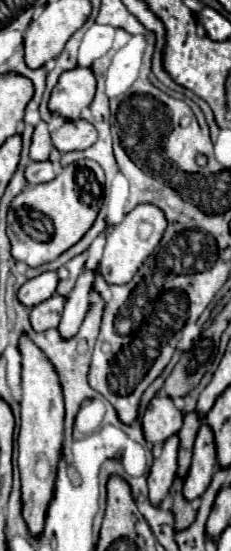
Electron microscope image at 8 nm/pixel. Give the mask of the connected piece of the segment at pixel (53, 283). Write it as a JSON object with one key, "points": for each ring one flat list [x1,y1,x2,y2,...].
{"points":[[44,272,22,284,22,288,18,290,18,300,26,308,34,308,36,304,48,300,56,292,56,286,58,286,56,272]]}

